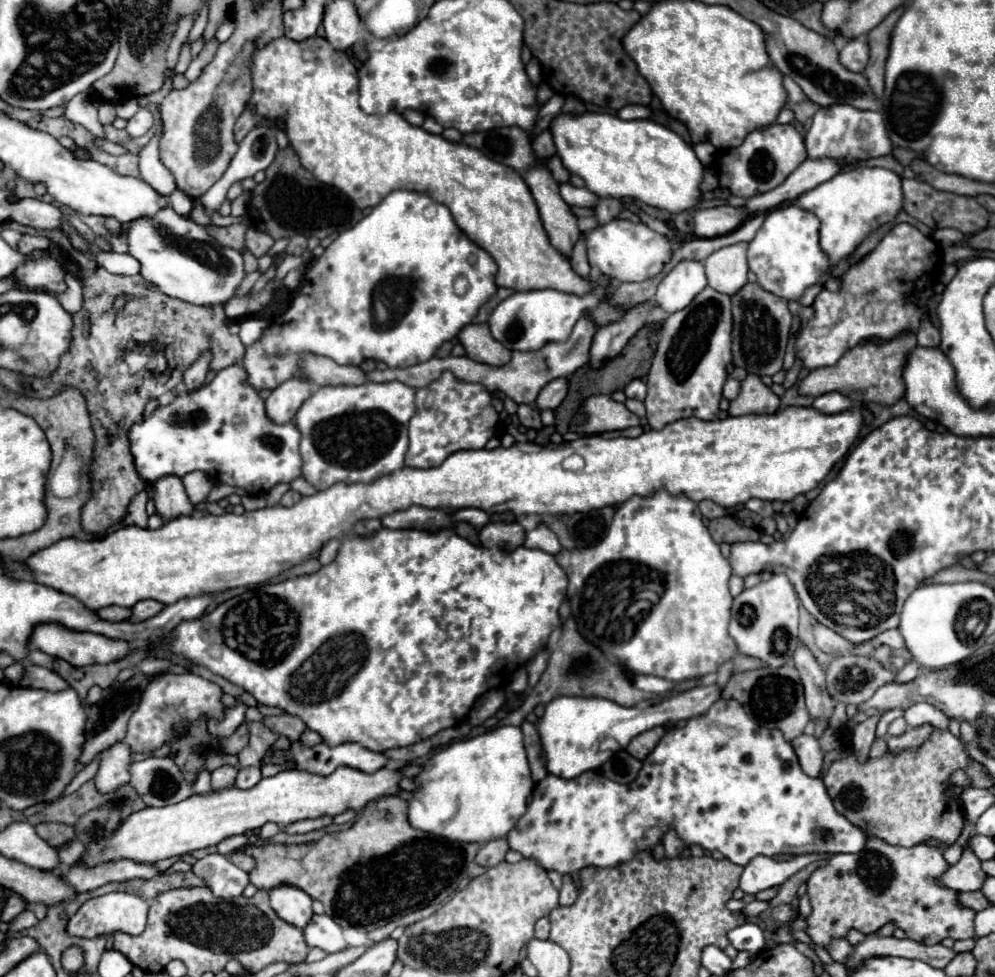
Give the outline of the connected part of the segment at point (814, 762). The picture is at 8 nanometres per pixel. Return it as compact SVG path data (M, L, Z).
M804 733L804 735L796 737L796 741L792 741L792 747L798 755L802 771L810 777L818 777L820 769L822 769L822 757L824 757L824 753L818 745L818 739Z

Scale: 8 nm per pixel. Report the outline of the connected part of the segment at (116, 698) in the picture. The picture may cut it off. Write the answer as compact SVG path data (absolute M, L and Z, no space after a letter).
M136 673L134 677L130 677L124 683L116 681L114 685L110 685L108 689L104 689L104 695L102 695L102 699L96 705L92 705L92 707L86 709L86 717L88 717L88 721L86 721L86 743L82 745L82 751L80 751L80 757L78 757L80 767L86 767L88 763L92 763L96 759L96 755L100 751L104 751L108 745L114 745L116 741L122 741L126 737L128 721L130 721L132 713L136 711L144 689L148 687L150 679L154 679L154 677L156 675Z

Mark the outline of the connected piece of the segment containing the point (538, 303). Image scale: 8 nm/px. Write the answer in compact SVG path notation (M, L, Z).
M598 277L592 283L596 285L596 291L584 297L578 297L572 293L560 293L556 289L512 293L502 303L498 303L498 307L490 313L488 327L490 327L492 337L500 341L504 347L508 347L510 351L532 351L532 349L544 347L550 341L568 339L574 323L582 317L582 313L600 303L604 295L604 287L610 285L610 279Z

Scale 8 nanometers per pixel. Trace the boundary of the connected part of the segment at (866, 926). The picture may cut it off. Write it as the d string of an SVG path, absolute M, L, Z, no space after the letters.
M868 837L862 857L860 853L834 855L824 867L818 867L810 875L806 887L812 913L806 917L806 933L824 949L828 949L834 939L846 939L850 929L870 935L886 923L894 923L908 939L924 945L936 945L946 937L974 937L976 911L964 907L958 893L938 881L948 867L940 849L928 845L906 849Z

